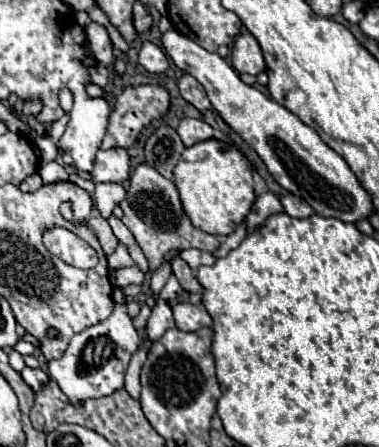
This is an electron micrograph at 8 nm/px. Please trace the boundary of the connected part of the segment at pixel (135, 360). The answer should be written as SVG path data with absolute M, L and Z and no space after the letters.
M145 340L145 344L133 354L133 358L129 362L129 372L125 376L125 390L133 400L139 400L139 396L141 396L140 372L141 366L143 366L143 362L147 358L149 346L151 346L151 342Z

